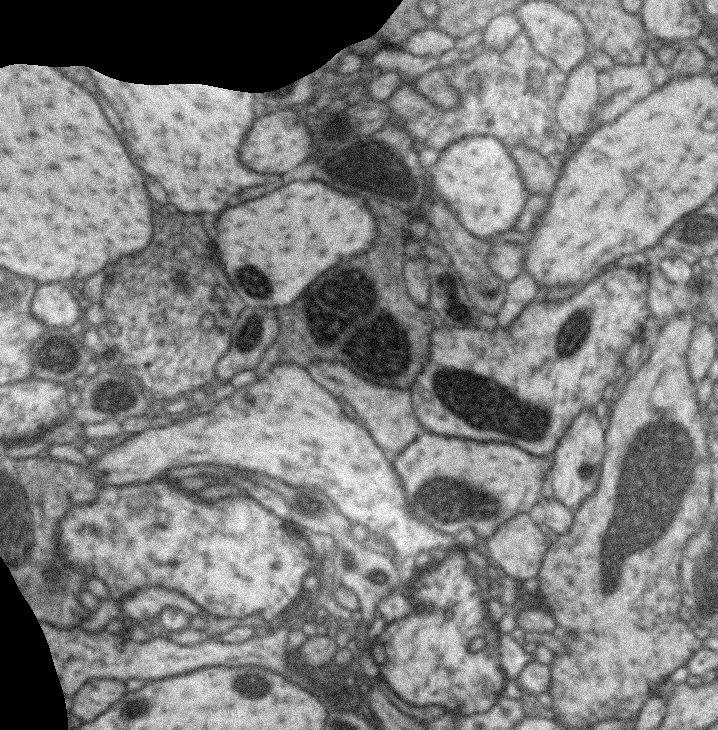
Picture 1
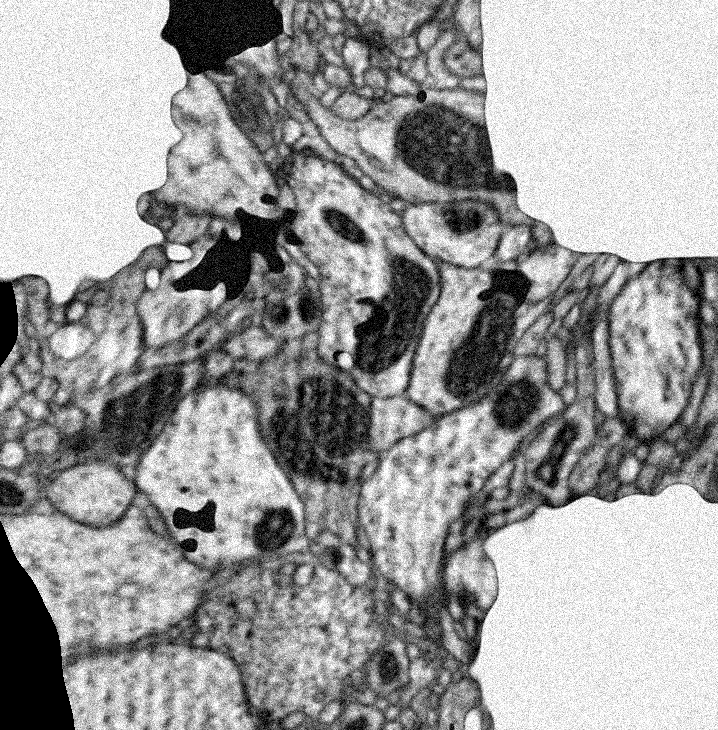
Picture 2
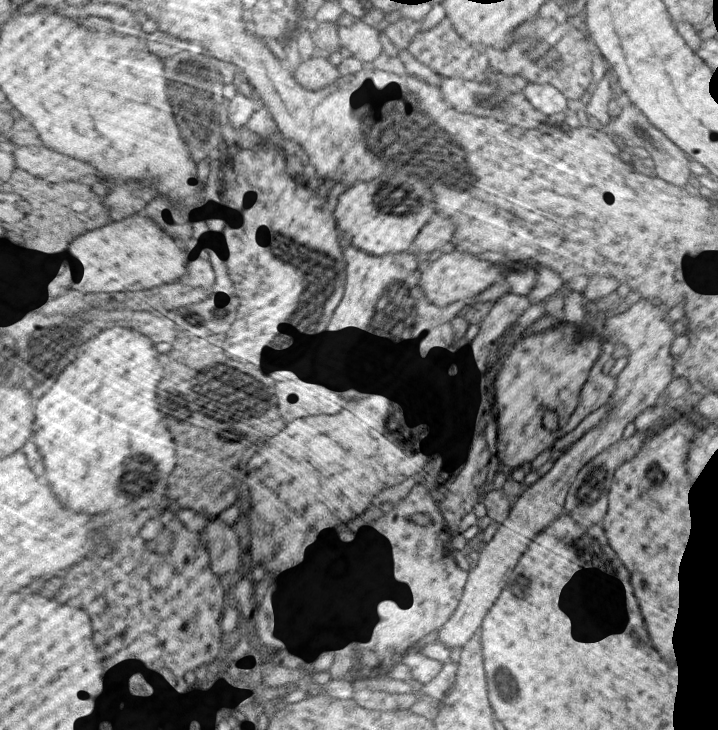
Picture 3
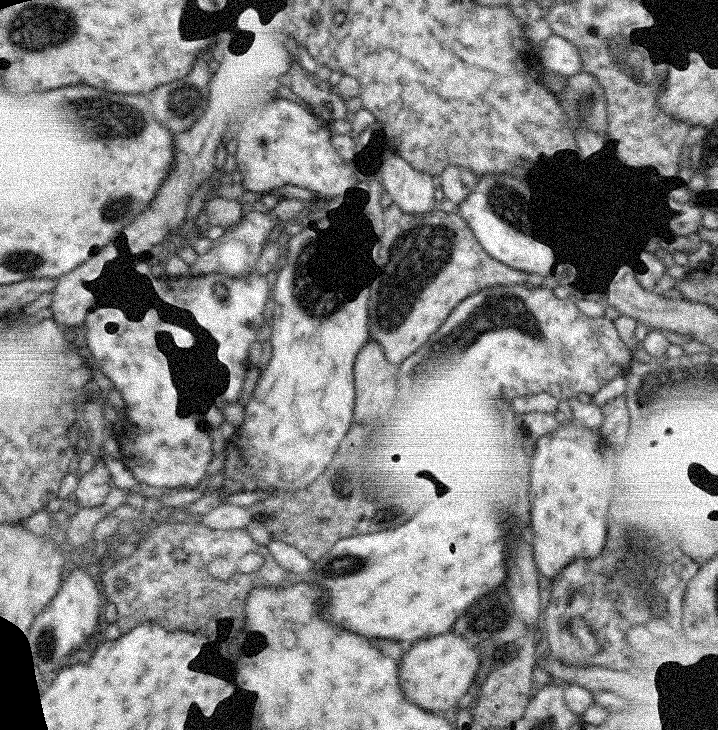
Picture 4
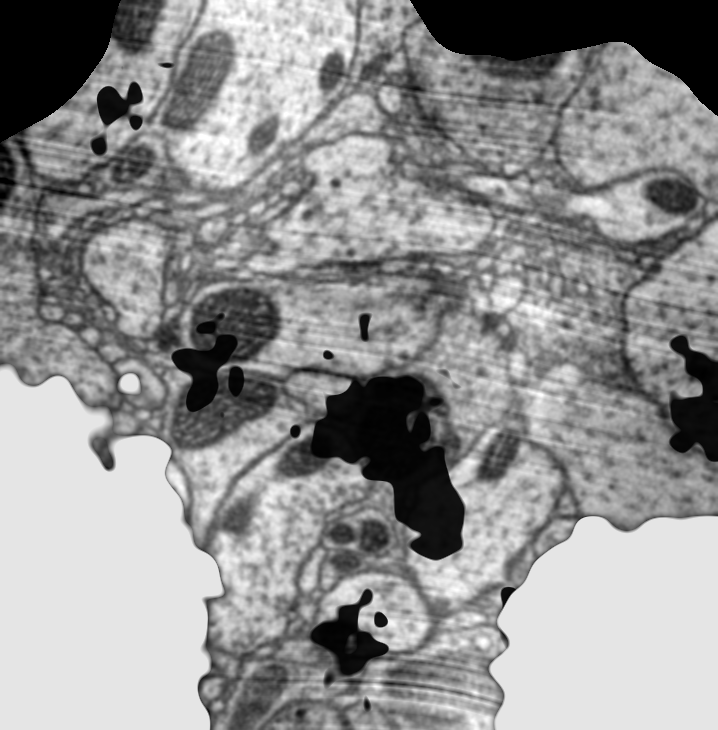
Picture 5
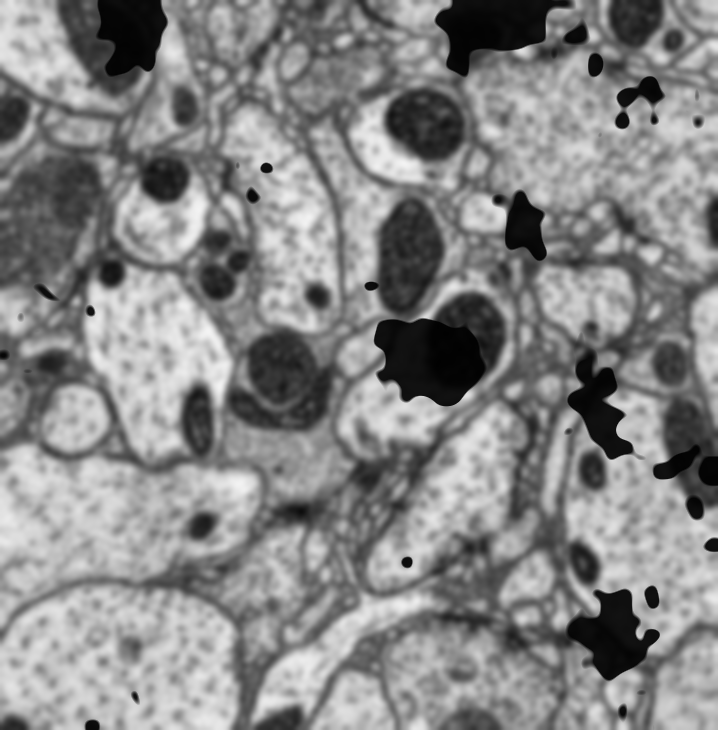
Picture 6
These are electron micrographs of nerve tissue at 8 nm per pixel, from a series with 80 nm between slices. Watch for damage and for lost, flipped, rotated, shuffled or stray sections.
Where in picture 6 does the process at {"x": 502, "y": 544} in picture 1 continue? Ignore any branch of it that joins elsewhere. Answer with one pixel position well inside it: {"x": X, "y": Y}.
{"x": 484, "y": 214}

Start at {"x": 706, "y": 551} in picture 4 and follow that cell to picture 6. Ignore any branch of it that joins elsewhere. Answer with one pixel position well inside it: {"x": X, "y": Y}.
{"x": 87, "y": 132}

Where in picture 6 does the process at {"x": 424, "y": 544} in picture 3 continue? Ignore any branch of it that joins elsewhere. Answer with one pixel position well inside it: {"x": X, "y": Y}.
{"x": 464, "y": 496}

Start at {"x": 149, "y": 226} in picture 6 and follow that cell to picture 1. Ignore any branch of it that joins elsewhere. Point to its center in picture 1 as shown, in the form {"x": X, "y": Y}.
{"x": 479, "y": 180}

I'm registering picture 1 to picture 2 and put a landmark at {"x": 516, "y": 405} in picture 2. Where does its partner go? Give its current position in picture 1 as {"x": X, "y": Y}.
{"x": 413, "y": 538}

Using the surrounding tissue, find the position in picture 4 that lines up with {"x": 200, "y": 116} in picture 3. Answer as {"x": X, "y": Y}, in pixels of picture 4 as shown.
{"x": 668, "y": 382}

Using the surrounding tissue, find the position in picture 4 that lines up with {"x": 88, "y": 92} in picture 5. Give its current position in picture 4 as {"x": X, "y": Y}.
{"x": 137, "y": 12}

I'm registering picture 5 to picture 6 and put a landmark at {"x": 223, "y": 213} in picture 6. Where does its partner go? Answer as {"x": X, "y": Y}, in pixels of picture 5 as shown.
{"x": 315, "y": 579}

